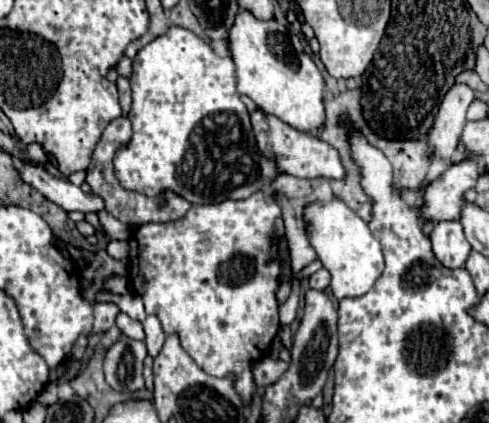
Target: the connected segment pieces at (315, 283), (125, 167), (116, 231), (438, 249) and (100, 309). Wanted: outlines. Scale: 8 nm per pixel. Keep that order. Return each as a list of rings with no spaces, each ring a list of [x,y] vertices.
[[[318,269],[310,279],[308,279],[308,285],[310,289],[318,289],[318,291],[324,291],[328,285],[330,285],[330,273],[328,269]]]
[[[170,27],[162,37],[138,51],[132,67],[132,109],[128,113],[132,139],[114,155],[114,175],[124,189],[148,197],[172,191],[194,205],[210,205],[226,199],[246,199],[280,175],[276,161],[264,157],[256,145],[248,109],[236,91],[236,65],[230,55],[220,57],[192,31]]]
[[[100,211],[100,213],[98,213],[98,217],[100,217],[100,223],[104,225],[106,233],[110,235],[110,239],[128,239],[128,237],[130,237],[128,227],[126,227],[124,223],[120,223],[116,217],[112,217],[110,213]]]
[[[440,221],[430,233],[432,249],[436,259],[448,269],[464,267],[472,247],[466,241],[460,221]]]
[[[96,303],[94,305],[94,327],[92,333],[104,333],[108,331],[118,315],[118,307],[114,303]]]

